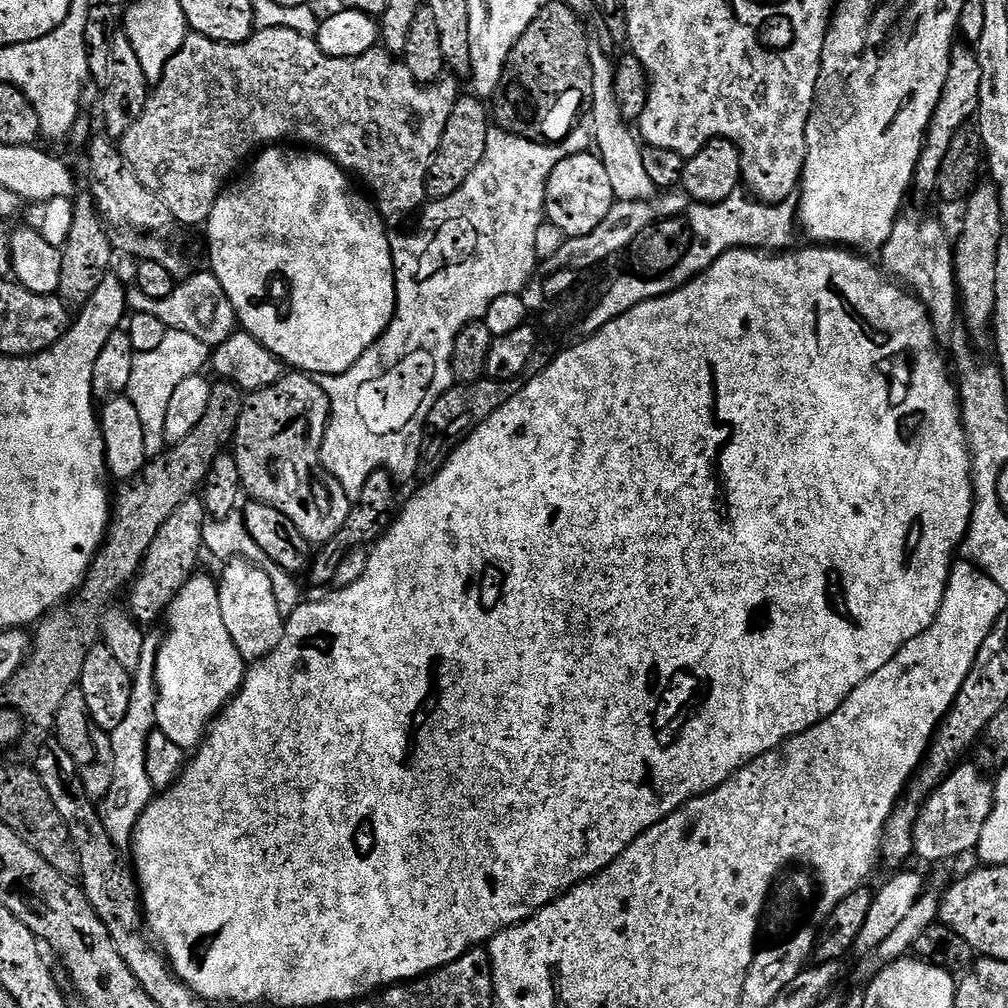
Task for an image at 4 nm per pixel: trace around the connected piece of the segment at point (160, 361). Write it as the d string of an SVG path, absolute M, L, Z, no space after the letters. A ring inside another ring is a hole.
M169 330L166 338L155 350L136 353L134 370L130 370L130 382L126 393L130 402L134 402L134 410L138 410L138 419L142 422L145 457L155 458L165 451L166 410L170 407L170 397L178 385L186 382L186 378L201 375L210 360L210 349L207 344L198 342L194 334Z

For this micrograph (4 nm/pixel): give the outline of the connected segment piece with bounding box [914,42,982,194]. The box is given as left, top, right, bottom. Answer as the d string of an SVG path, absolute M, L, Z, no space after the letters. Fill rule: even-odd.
M964 42L953 43L950 70L946 74L946 86L942 86L938 106L928 123L928 134L924 137L924 148L920 151L920 157L916 163L915 191L935 193L938 170L942 170L942 158L946 158L946 150L950 150L951 139L976 115L978 86L982 86L982 69L978 67L975 47Z

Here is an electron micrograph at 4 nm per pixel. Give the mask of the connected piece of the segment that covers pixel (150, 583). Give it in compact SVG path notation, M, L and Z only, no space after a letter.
M193 498L182 502L166 522L162 522L162 530L154 534L154 542L150 542L150 550L144 555L140 571L130 585L127 593L127 611L133 620L141 626L149 626L156 619L161 619L162 613L171 604L173 598L180 592L186 581L197 571L197 564L204 546L204 526L206 513L204 501Z

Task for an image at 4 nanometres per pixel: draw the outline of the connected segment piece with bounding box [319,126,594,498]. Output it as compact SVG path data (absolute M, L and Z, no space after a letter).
M495 126L489 127L486 154L482 154L482 162L478 162L474 174L470 174L470 178L466 178L454 194L432 200L432 208L425 207L419 213L420 225L416 232L392 240L396 313L391 326L377 338L370 350L366 350L366 354L362 354L362 358L358 358L358 362L354 362L354 366L350 366L350 370L340 376L319 377L322 390L332 407L332 413L328 415L328 429L320 447L320 462L344 487L348 496L359 497L371 480L372 473L387 469L387 464L399 458L400 440L410 439L415 432L417 435L430 414L432 404L453 386L452 355L454 342L461 330L467 324L483 321L494 298L514 296L525 291L528 280L538 268L534 238L538 235L538 226L546 223L546 182L558 162L593 147L593 133L584 128L577 126L565 140L546 144L503 132Z

